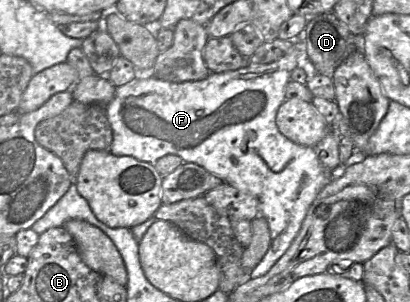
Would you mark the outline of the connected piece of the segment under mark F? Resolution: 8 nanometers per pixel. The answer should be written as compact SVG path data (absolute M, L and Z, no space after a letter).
M302 35L295 39L295 44L292 51L289 51L281 59L262 65L247 65L238 70L228 71L224 73L210 73L205 79L199 81L174 83L160 80L153 76L139 75L134 81L126 83L125 85L116 87L115 96L109 102L106 108L107 119L112 127L113 140L110 152L115 156L132 156L137 160L154 164L159 158L173 154L178 155L183 161L196 163L212 174L218 176L223 183L230 184L239 190L250 194L257 198L259 202L259 216L263 216L269 225L271 243L269 249L261 262L250 273L250 279L256 279L267 274L274 264L284 255L288 250L296 236L298 235L302 223L308 213L310 206L313 204L315 198L323 187L330 181L334 175L329 175L322 164L320 163L315 147L303 146L296 144L285 137L278 129L276 124L276 114L281 104L286 100L285 88L291 80L291 72L298 66L306 62L306 46L302 42Z

